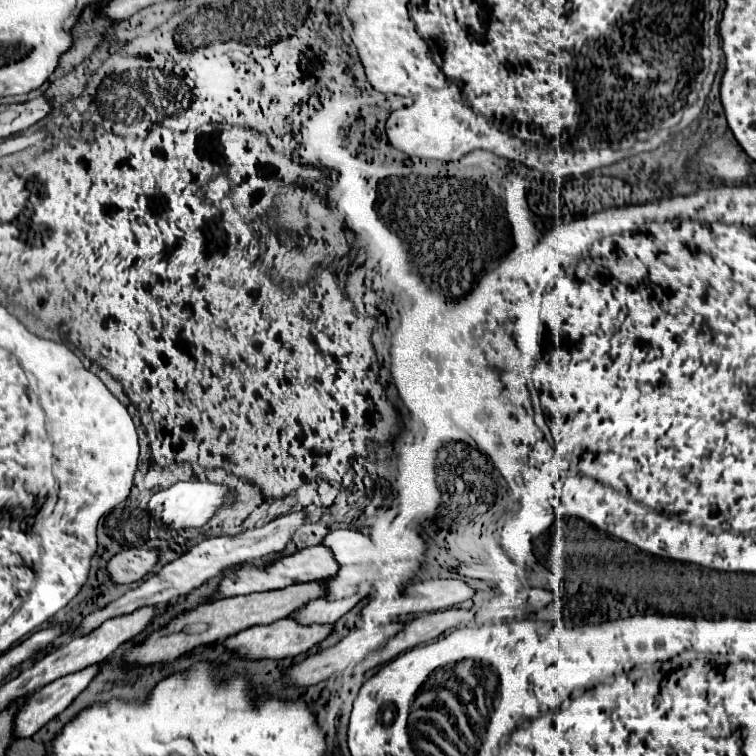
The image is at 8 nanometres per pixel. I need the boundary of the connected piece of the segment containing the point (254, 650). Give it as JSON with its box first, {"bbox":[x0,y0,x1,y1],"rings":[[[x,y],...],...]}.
{"bbox":[224,618,334,658],"rings":[[[284,618],[274,624],[266,626],[252,626],[248,630],[242,630],[236,636],[230,636],[224,640],[224,648],[238,652],[240,656],[248,658],[288,658],[308,652],[310,648],[318,646],[322,640],[326,640],[334,632],[334,624],[330,626],[302,626],[296,622],[296,618]]]}

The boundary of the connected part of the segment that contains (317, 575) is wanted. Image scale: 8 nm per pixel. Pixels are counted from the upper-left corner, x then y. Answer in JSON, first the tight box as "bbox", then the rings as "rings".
{"bbox":[214,546,340,600],"rings":[[[312,546],[312,548],[300,550],[300,552],[292,554],[292,556],[286,556],[282,560],[278,560],[278,562],[272,562],[268,568],[252,568],[252,566],[236,568],[234,574],[226,576],[220,582],[218,592],[214,594],[214,600],[228,598],[228,596],[240,596],[240,594],[276,590],[276,588],[284,588],[284,586],[290,586],[290,584],[298,584],[298,582],[332,578],[334,574],[338,574],[338,570],[340,570],[340,566],[338,566],[338,562],[334,562],[334,556],[330,554],[330,550],[326,550],[326,546]]]}

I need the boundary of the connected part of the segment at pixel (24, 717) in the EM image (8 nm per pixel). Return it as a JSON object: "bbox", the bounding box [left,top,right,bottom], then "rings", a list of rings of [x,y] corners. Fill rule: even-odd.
{"bbox":[14,664,100,738],"rings":[[[100,664],[86,666],[80,672],[72,672],[52,684],[46,684],[42,690],[36,690],[34,694],[28,696],[26,704],[20,708],[16,716],[16,726],[14,726],[14,736],[16,738],[26,738],[38,732],[46,722],[50,722],[56,714],[60,714],[64,708],[70,706],[70,702],[86,688],[92,678],[100,672]]]}

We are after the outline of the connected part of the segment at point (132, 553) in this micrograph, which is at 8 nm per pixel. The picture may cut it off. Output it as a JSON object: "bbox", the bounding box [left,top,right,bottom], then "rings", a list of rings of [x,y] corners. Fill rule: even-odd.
{"bbox":[108,548,162,584],"rings":[[[126,548],[108,562],[108,572],[112,580],[118,584],[136,582],[148,576],[148,572],[156,568],[156,564],[160,562],[160,554],[162,554],[160,548],[152,548],[152,550]]]}

